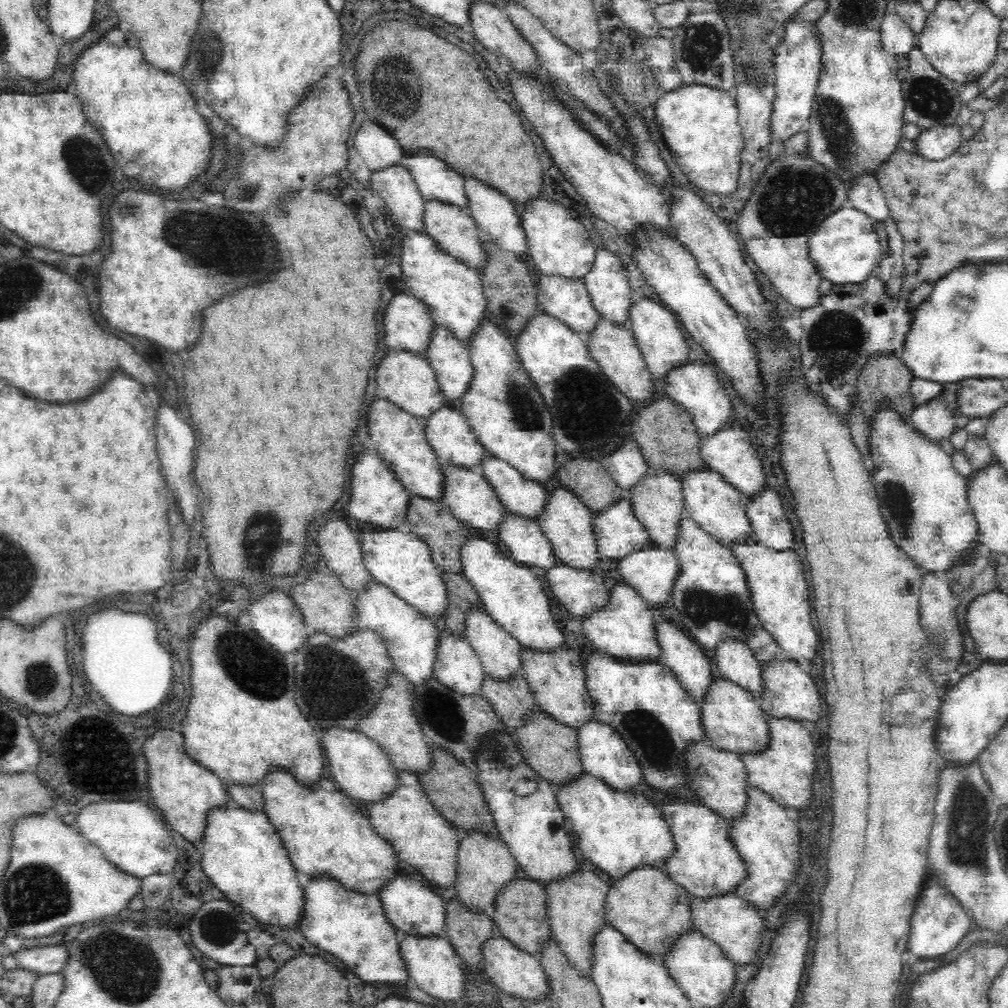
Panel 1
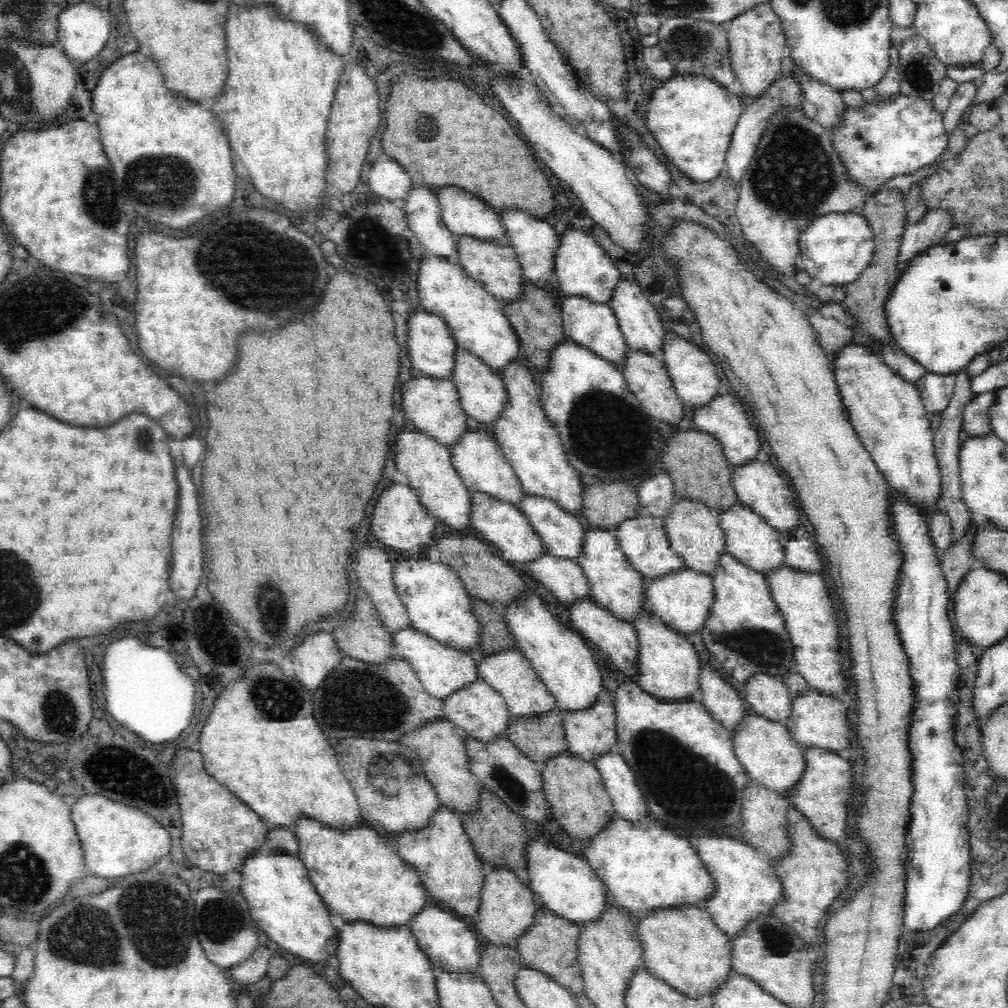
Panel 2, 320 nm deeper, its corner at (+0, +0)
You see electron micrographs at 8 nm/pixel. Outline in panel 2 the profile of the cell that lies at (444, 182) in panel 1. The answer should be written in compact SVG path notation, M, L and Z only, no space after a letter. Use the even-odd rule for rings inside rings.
M440 186L432 191L444 224L452 234L497 240L506 245L505 228L488 204L458 186Z

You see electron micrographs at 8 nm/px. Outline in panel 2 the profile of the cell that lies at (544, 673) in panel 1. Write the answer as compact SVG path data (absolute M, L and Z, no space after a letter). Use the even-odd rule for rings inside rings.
M604 687L600 689L597 697L589 707L579 710L554 709L562 717L561 723L565 743L571 753L580 757L582 760L592 761L601 752L616 751L613 695Z

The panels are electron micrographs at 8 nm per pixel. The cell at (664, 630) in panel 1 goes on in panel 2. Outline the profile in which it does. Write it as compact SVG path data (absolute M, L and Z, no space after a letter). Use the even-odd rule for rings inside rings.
M699 660L698 686L701 694L701 702L705 709L713 716L713 719L724 725L731 733L735 726L739 724L743 716L749 711L746 703L740 699L738 692L734 689L724 677L716 671L711 660Z

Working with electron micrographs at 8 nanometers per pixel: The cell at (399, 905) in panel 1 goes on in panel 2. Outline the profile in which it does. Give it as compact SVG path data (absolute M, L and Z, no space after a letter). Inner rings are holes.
M429 900L424 908L410 918L406 925L417 941L424 955L430 959L432 967L445 969L450 972L478 972L478 941L466 926L465 922L455 918L442 908L438 908L435 901Z

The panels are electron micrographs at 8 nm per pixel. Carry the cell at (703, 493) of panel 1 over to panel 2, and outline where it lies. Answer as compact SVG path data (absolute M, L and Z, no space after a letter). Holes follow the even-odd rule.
M736 501L730 508L715 512L719 527L724 537L724 552L731 554L736 560L763 575L768 570L783 564L783 548L781 534L770 526L761 516L755 514L750 506Z

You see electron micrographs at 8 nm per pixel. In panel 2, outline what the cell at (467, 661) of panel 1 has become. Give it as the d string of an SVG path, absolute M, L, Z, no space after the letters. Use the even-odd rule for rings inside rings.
M480 676L457 688L441 701L441 709L444 712L443 717L452 721L459 731L483 741L490 741L500 733L504 734L510 719L510 713L502 695Z

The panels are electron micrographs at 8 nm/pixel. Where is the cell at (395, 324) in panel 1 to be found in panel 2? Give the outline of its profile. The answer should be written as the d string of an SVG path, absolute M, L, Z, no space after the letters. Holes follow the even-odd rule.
M418 309L410 314L410 318L407 318L405 335L409 361L415 373L438 379L451 378L456 344L449 334L449 328L445 320Z

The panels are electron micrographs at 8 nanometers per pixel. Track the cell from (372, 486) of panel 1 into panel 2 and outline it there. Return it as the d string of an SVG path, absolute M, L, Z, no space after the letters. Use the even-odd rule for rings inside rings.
M392 482L386 486L386 490L380 492L380 496L374 502L374 510L370 516L370 532L380 542L390 546L401 556L426 556L420 548L431 544L435 530L435 519L422 507L418 494L409 485Z

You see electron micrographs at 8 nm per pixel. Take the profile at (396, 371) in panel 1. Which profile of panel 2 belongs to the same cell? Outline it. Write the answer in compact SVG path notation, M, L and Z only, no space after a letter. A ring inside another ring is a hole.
M413 373L408 380L402 383L400 406L411 427L434 437L439 444L447 447L456 444L462 433L468 431L467 415L462 410L456 387L451 379L438 379Z

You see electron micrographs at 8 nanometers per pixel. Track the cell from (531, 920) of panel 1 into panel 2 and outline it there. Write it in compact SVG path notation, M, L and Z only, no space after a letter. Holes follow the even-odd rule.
M542 908L536 910L534 922L528 926L526 932L516 938L515 950L520 954L523 966L546 973L550 980L564 986L572 995L582 993L584 984L576 947L579 932L580 928L576 923Z

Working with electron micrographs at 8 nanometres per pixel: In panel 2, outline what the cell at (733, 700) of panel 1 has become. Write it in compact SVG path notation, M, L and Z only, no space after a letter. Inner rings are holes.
M748 711L735 726L731 739L734 754L744 768L748 780L762 784L780 796L784 796L799 780L804 768L803 749L795 742L783 723Z

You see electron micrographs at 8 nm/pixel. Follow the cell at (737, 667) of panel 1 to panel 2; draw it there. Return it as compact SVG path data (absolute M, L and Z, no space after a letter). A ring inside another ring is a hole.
M755 672L745 680L744 694L749 711L783 724L790 718L791 694L782 676Z

